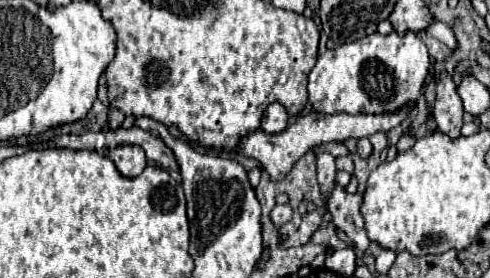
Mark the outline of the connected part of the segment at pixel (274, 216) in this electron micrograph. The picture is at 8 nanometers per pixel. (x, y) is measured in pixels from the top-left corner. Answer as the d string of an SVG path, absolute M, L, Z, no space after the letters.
M275 205L271 211L271 221L277 229L281 229L281 225L285 225L291 219L291 207L289 205Z

